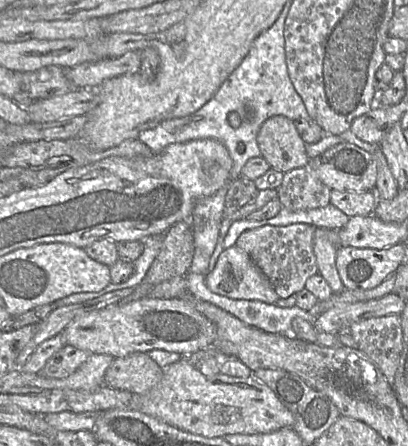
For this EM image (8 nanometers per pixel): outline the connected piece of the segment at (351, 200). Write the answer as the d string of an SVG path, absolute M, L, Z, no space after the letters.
M331 190L330 203L351 218L373 214L378 199L375 191L349 192Z

